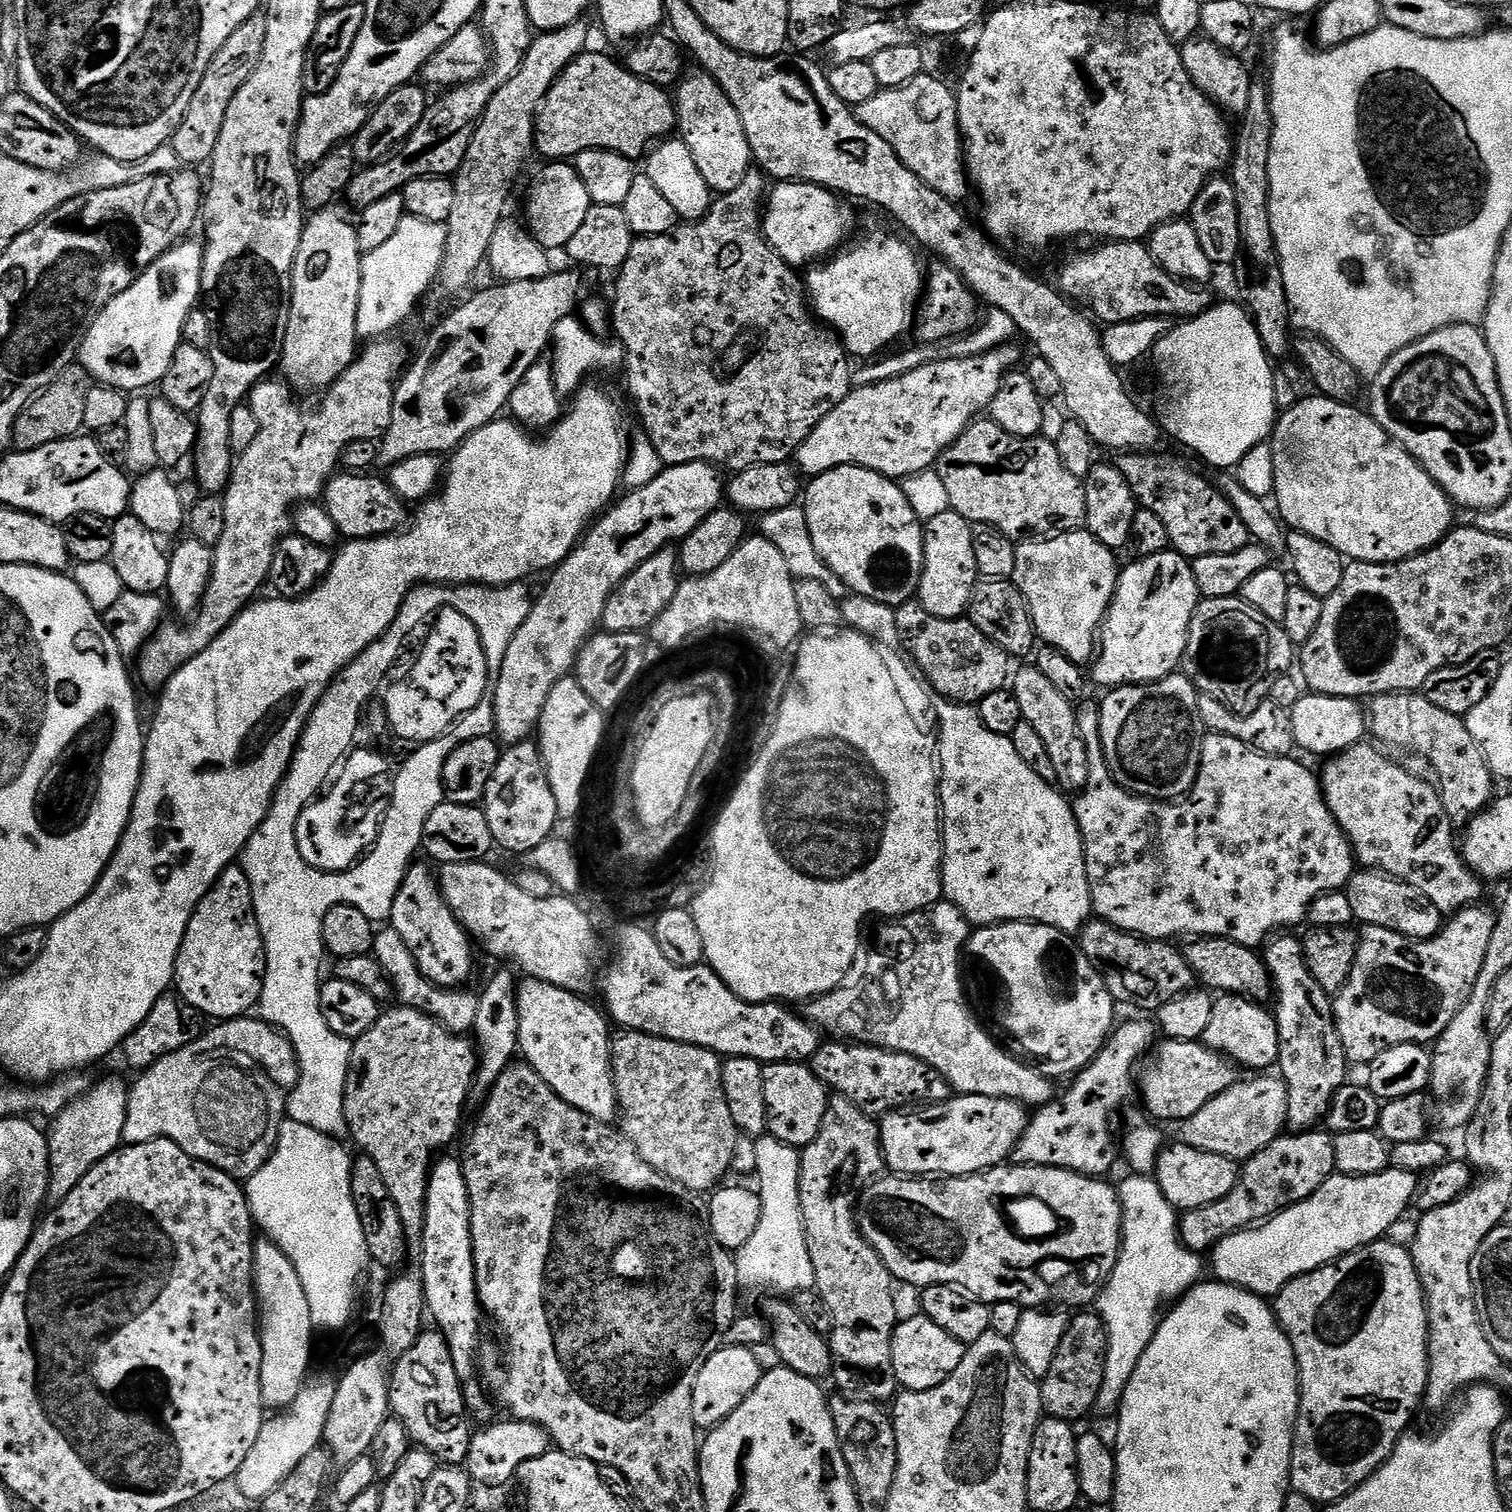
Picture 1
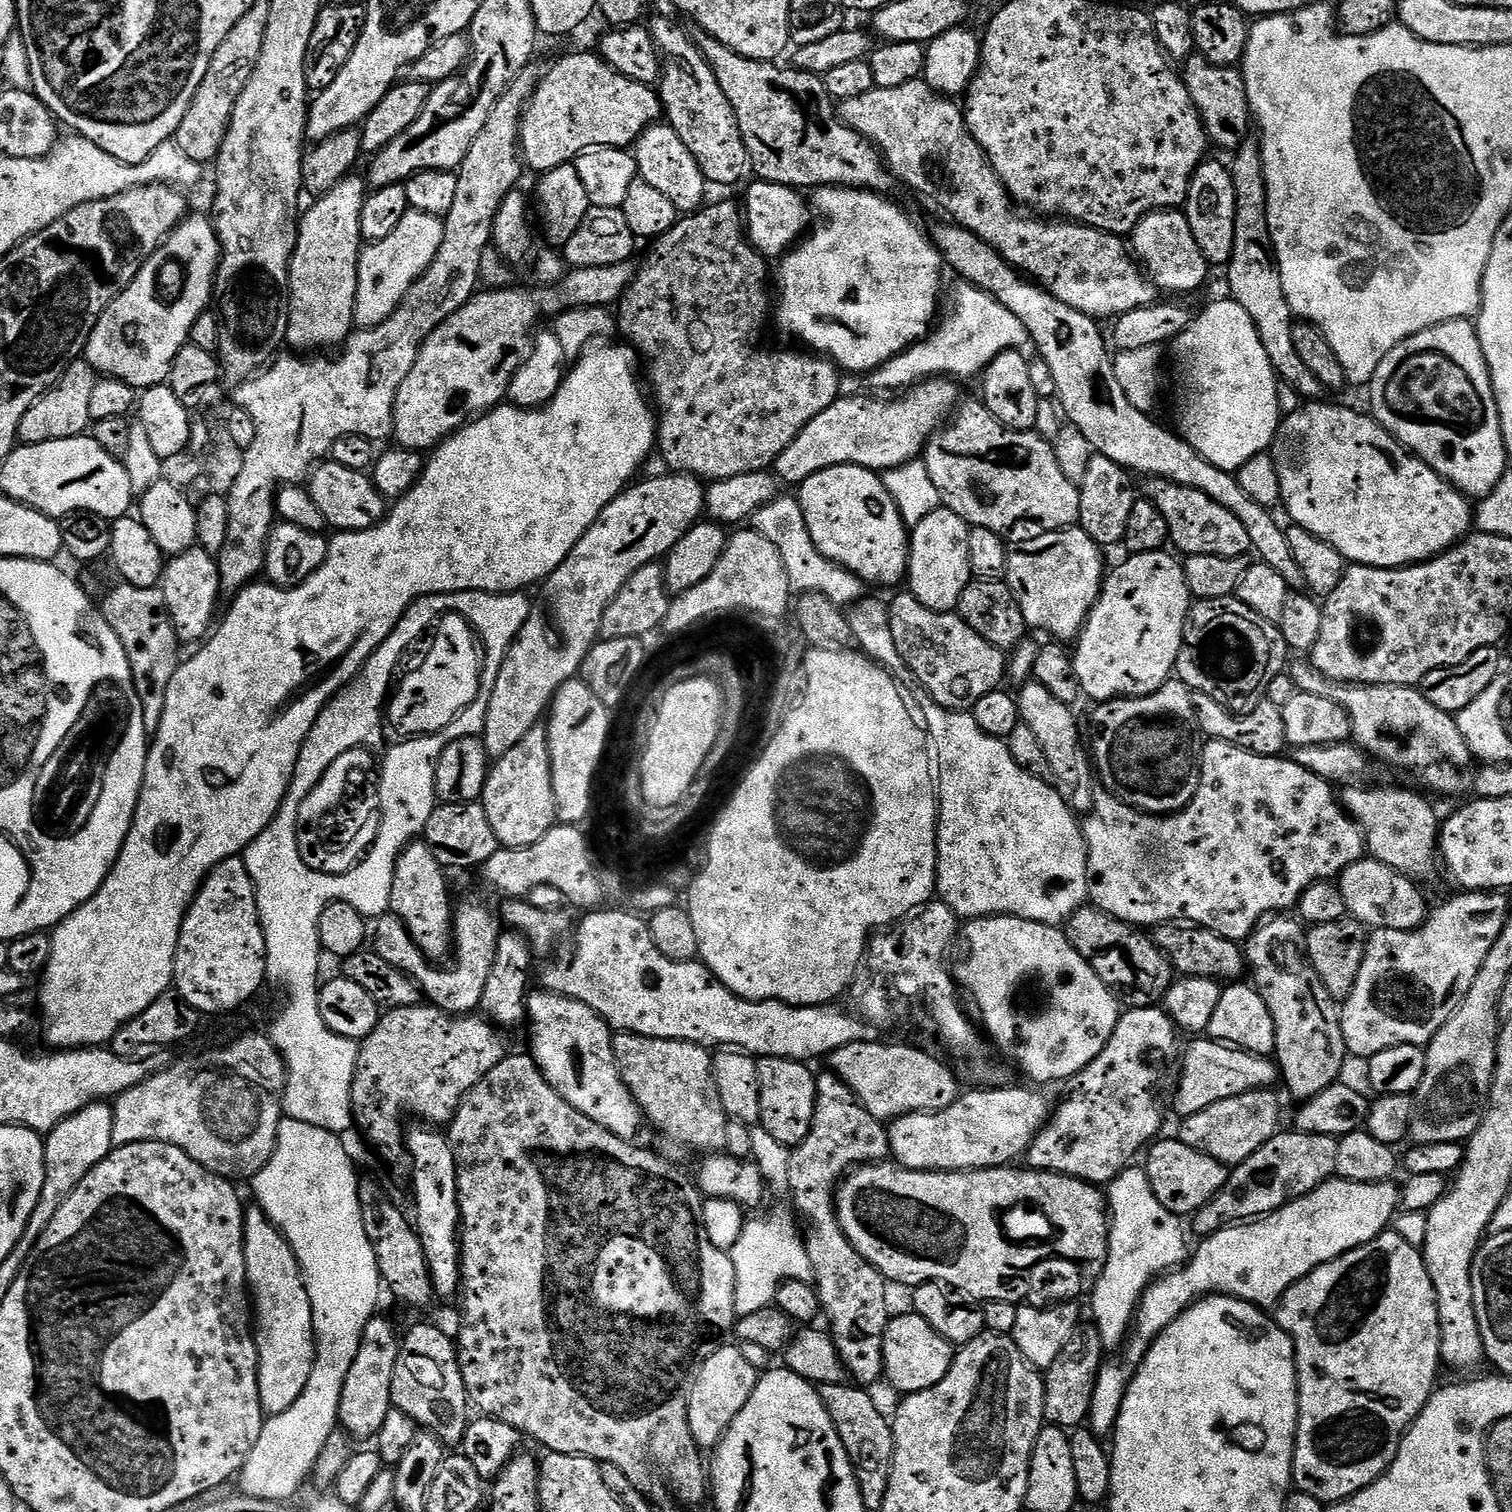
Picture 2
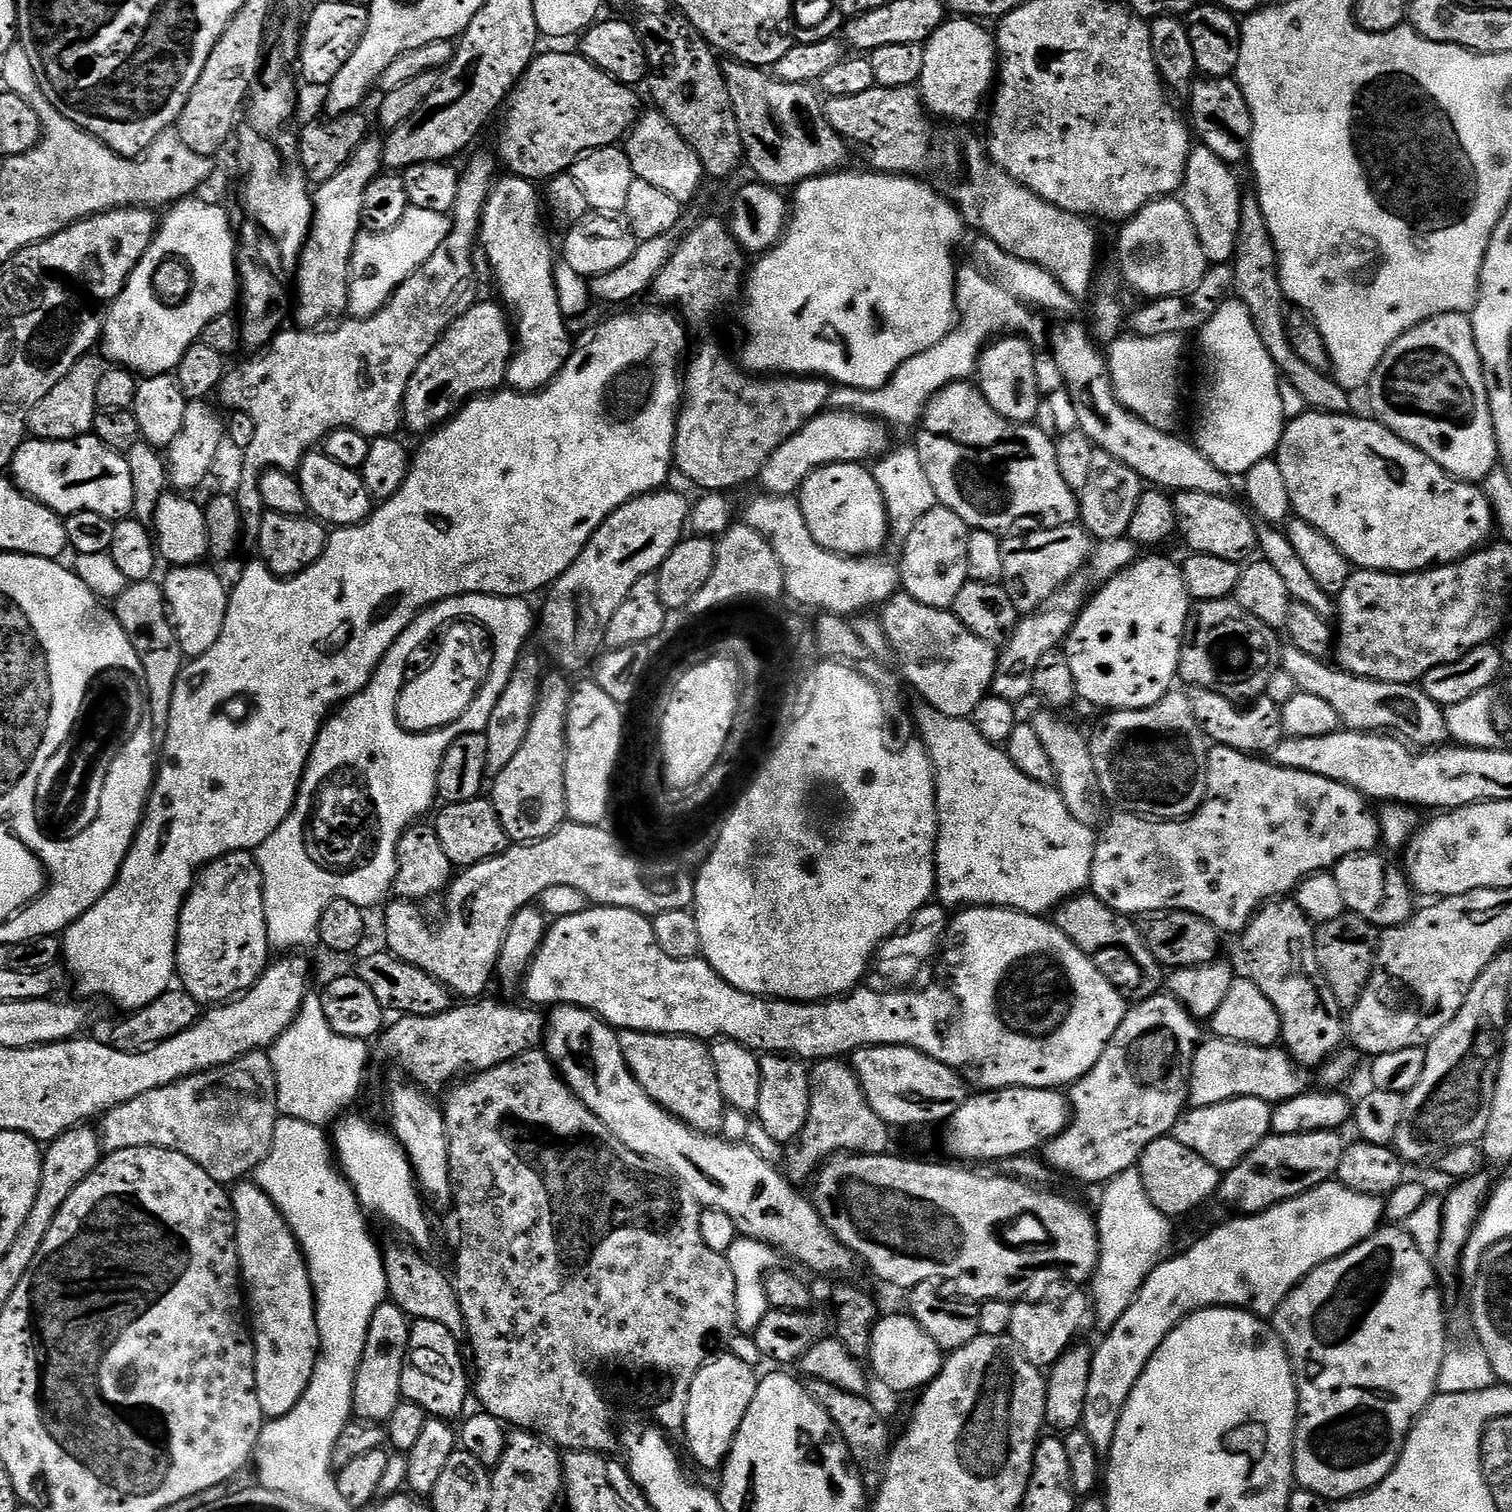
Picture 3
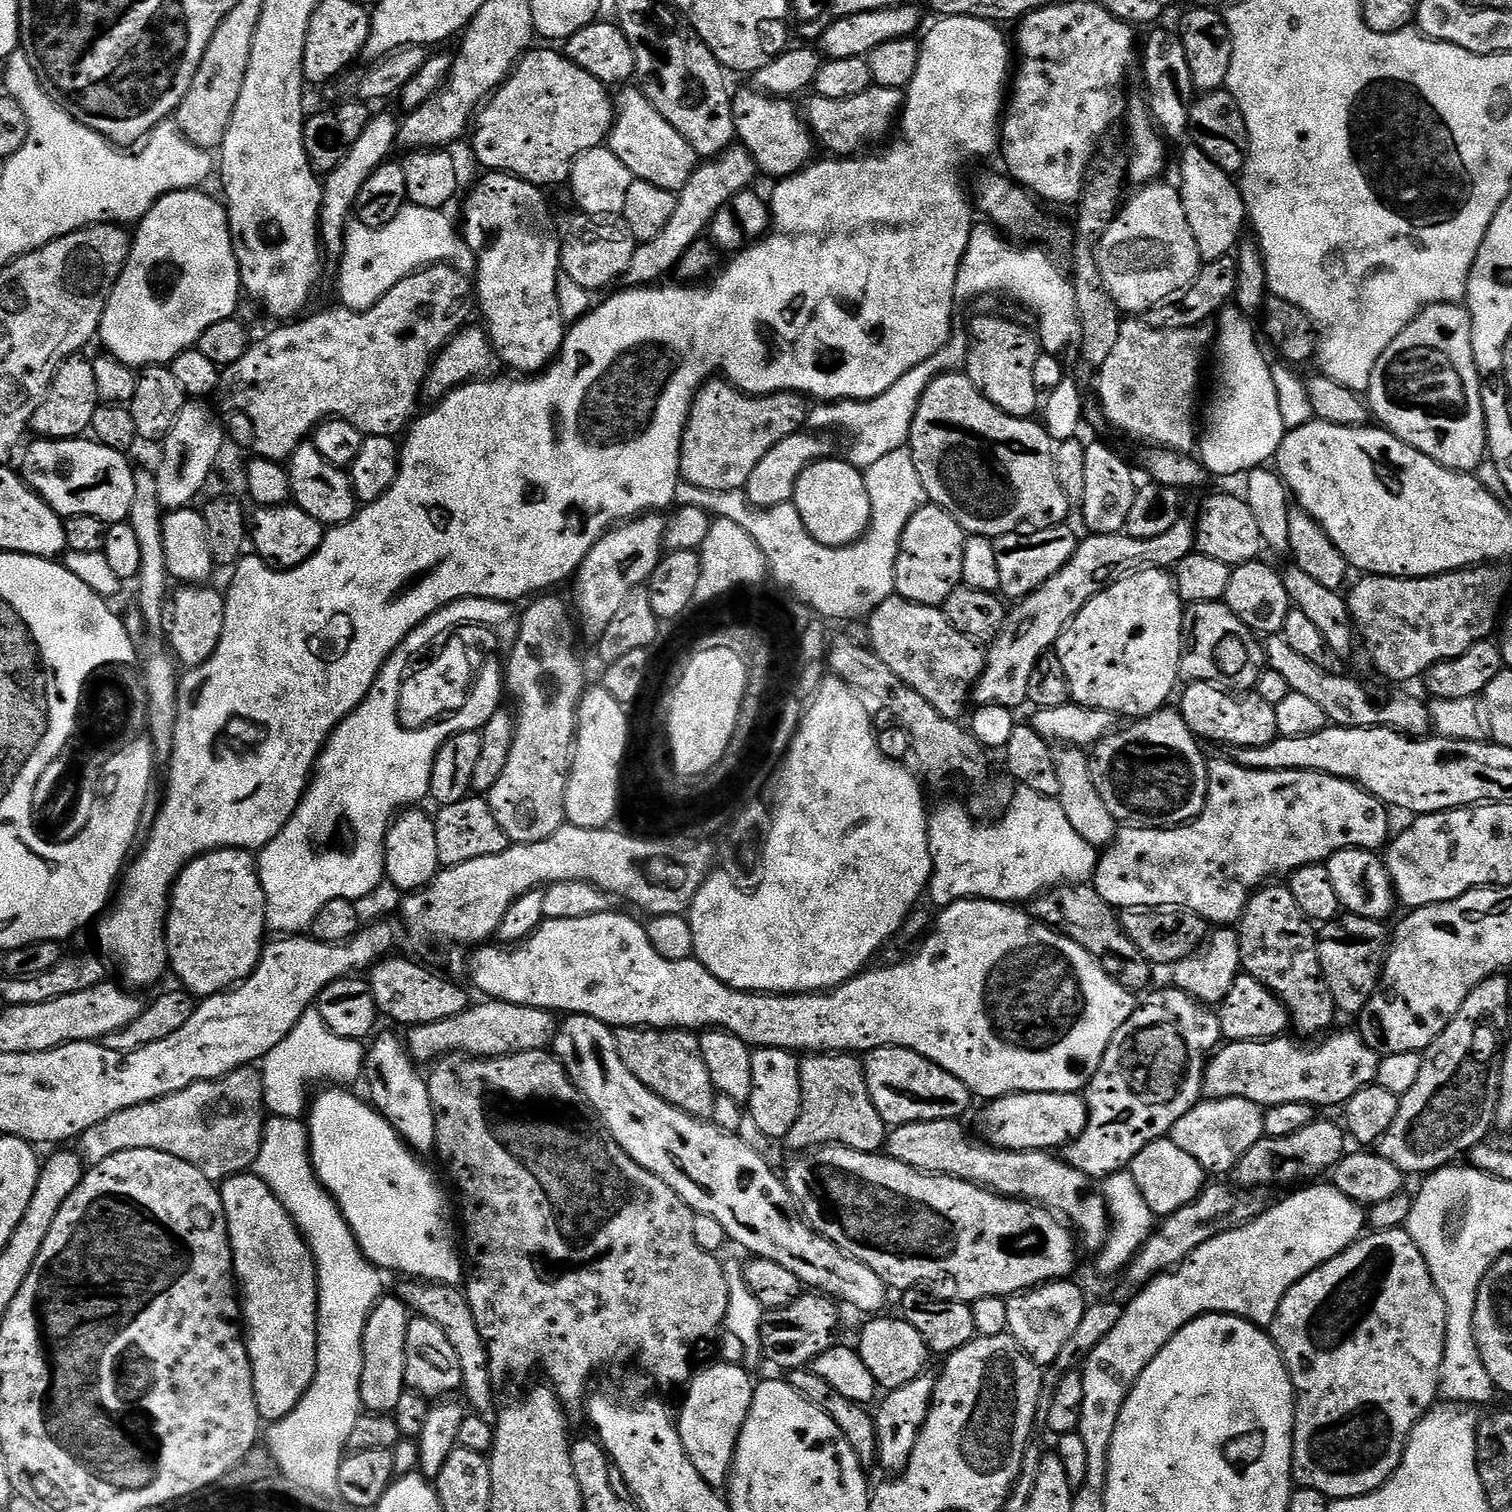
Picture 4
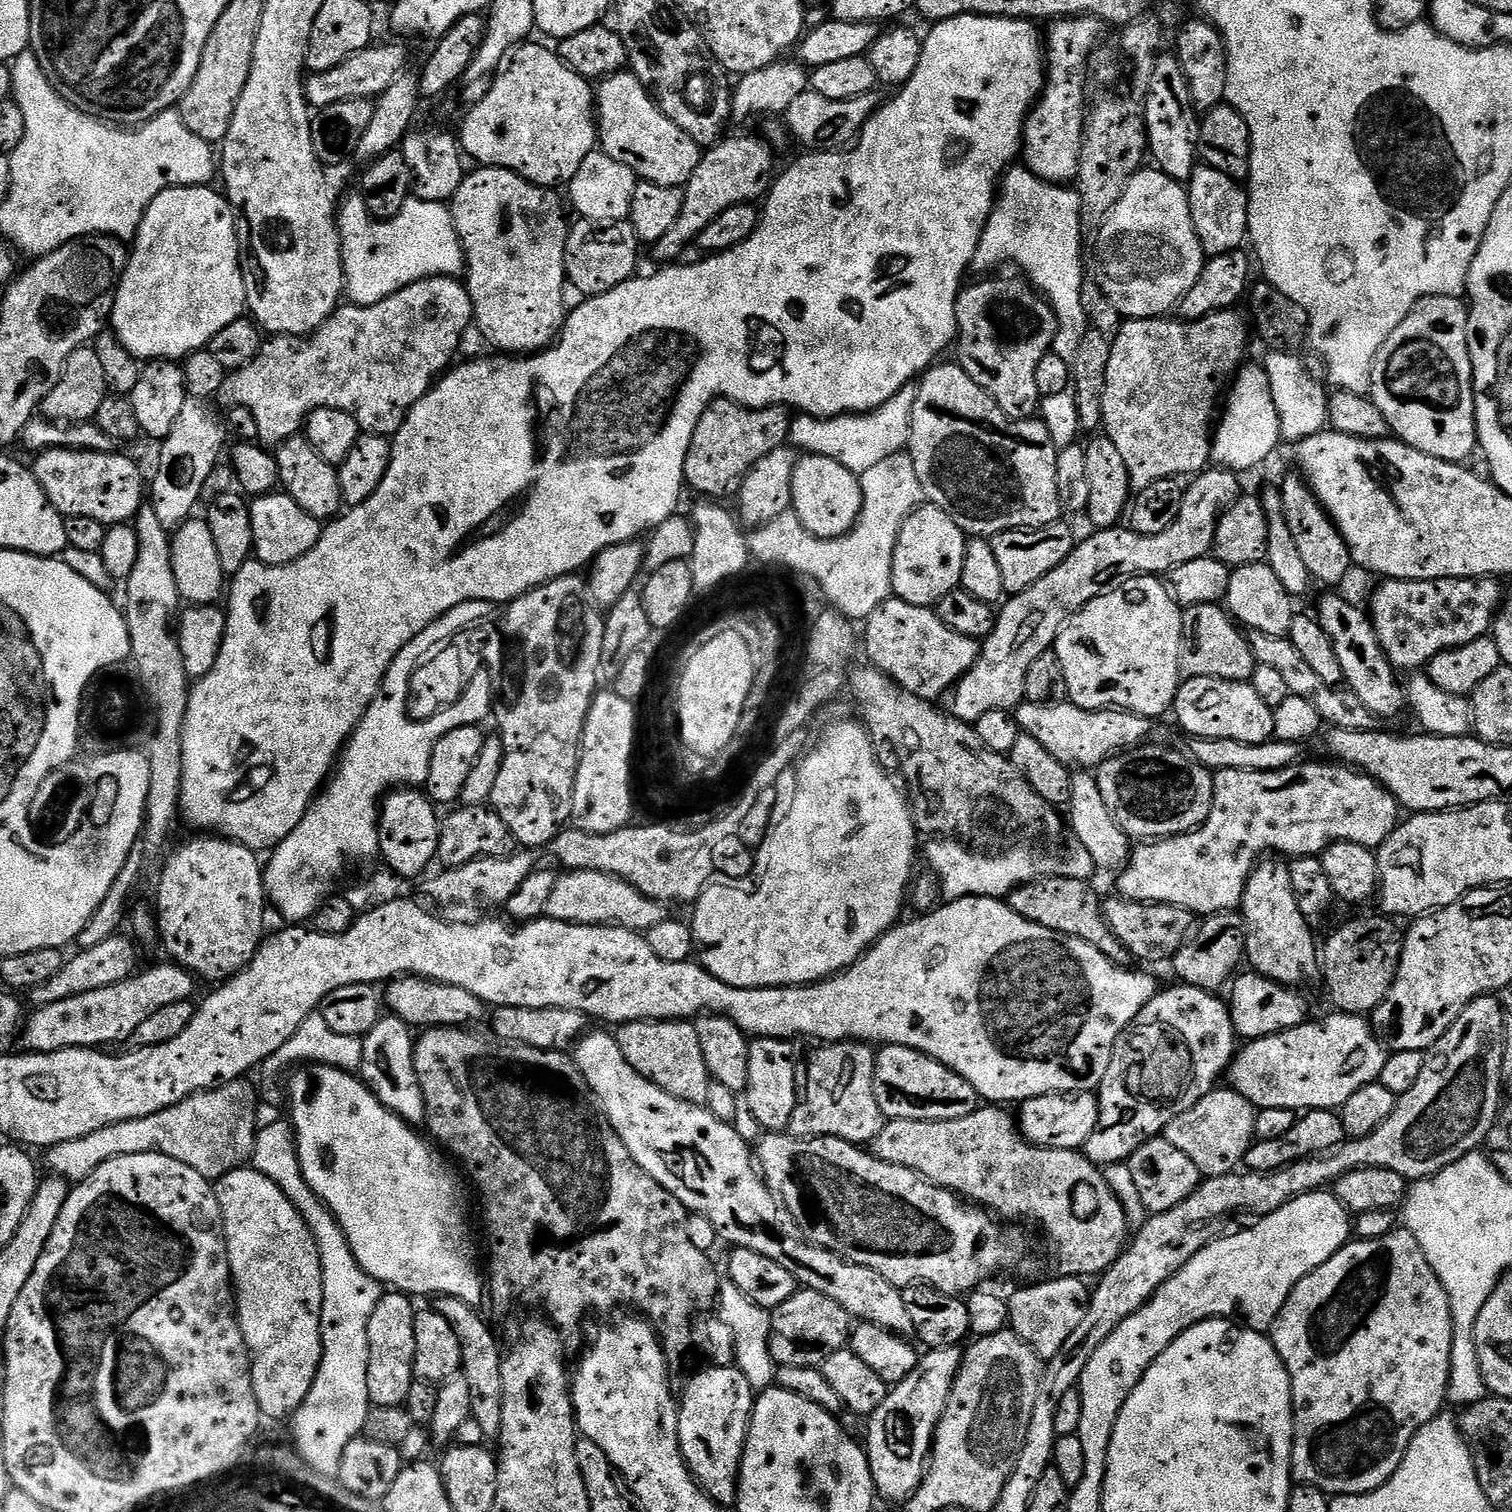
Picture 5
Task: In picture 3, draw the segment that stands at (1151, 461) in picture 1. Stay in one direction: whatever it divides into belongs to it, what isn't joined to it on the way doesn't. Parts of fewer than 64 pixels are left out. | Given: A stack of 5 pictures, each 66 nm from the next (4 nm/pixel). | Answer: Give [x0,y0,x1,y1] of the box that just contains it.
[1174,492,1257,562]

